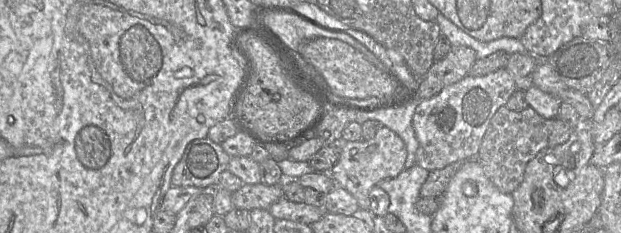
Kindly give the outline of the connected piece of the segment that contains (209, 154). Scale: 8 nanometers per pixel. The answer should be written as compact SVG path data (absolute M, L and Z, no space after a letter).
M209 137L193 140L174 168L171 184L216 188L220 174L228 169L230 158L222 146Z

